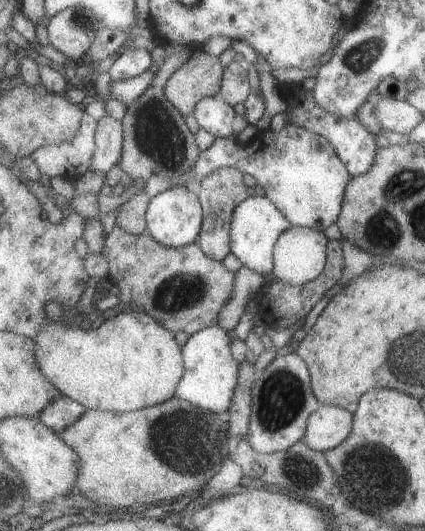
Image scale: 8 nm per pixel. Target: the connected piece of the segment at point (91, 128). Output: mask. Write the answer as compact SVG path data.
M85 114L75 140L35 150L32 158L37 162L41 175L49 178L60 176L71 181L83 177L93 166L98 125L99 121Z

